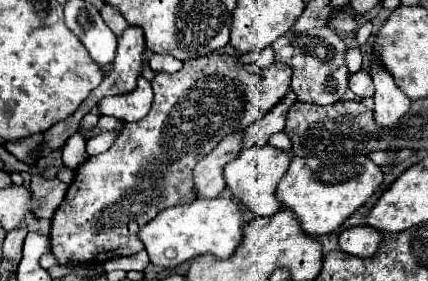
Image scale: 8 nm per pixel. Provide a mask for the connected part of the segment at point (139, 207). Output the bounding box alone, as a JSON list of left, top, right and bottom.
[51,52,291,264]

